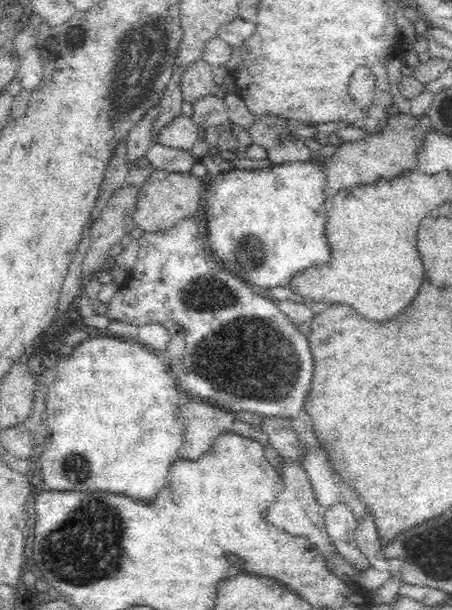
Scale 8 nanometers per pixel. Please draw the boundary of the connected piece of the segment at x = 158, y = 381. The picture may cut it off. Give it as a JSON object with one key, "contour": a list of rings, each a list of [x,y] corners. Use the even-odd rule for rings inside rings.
{"contour":[[[112,335],[108,337],[94,337],[88,339],[84,343],[80,342],[78,347],[70,348],[70,355],[61,359],[58,365],[62,365],[62,373],[55,378],[50,384],[50,390],[46,392],[46,415],[44,417],[46,437],[38,441],[37,456],[34,463],[40,468],[45,486],[53,491],[112,491],[112,493],[124,493],[130,495],[132,499],[150,499],[154,497],[166,483],[166,475],[172,467],[172,463],[178,457],[178,451],[184,443],[184,435],[182,435],[182,423],[178,421],[176,413],[179,413],[184,401],[184,394],[180,395],[176,389],[176,383],[172,379],[172,375],[168,373],[168,369],[164,367],[164,363],[152,353],[153,350],[147,346],[143,346],[138,341],[127,338],[112,339]]]}

